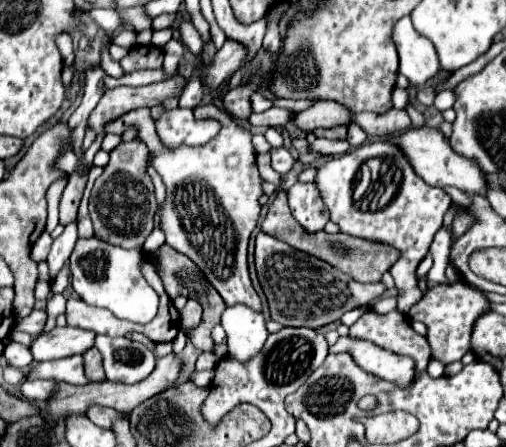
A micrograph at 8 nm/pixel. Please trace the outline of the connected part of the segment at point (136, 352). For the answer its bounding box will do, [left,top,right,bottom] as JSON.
[94,335,156,383]

